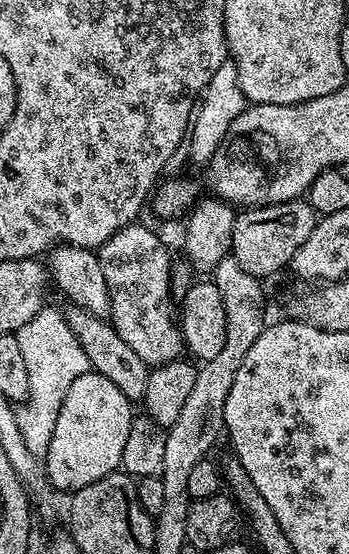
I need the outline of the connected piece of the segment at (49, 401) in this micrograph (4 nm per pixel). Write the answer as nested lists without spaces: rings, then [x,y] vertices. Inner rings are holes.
[[[43,306],[36,318],[32,318],[32,322],[25,324],[16,334],[20,350],[24,350],[24,366],[28,366],[30,383],[28,402],[17,409],[18,425],[20,434],[24,434],[24,446],[28,446],[28,450],[39,458],[48,454],[52,430],[56,430],[56,418],[60,414],[60,406],[64,406],[68,386],[72,386],[80,374],[91,371],[88,354],[84,352],[84,346],[80,346],[72,326],[68,326],[65,315],[50,307]]]

